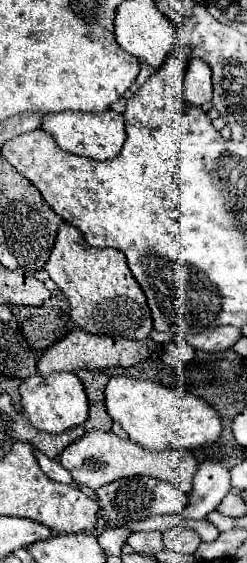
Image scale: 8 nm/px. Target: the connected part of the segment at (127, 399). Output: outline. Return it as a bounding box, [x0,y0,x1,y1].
[106,377,222,453]

